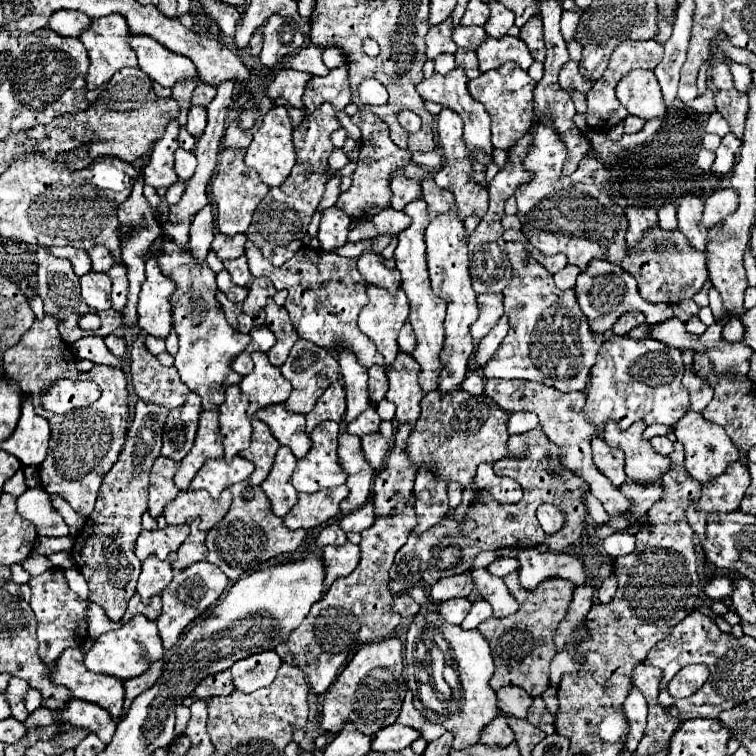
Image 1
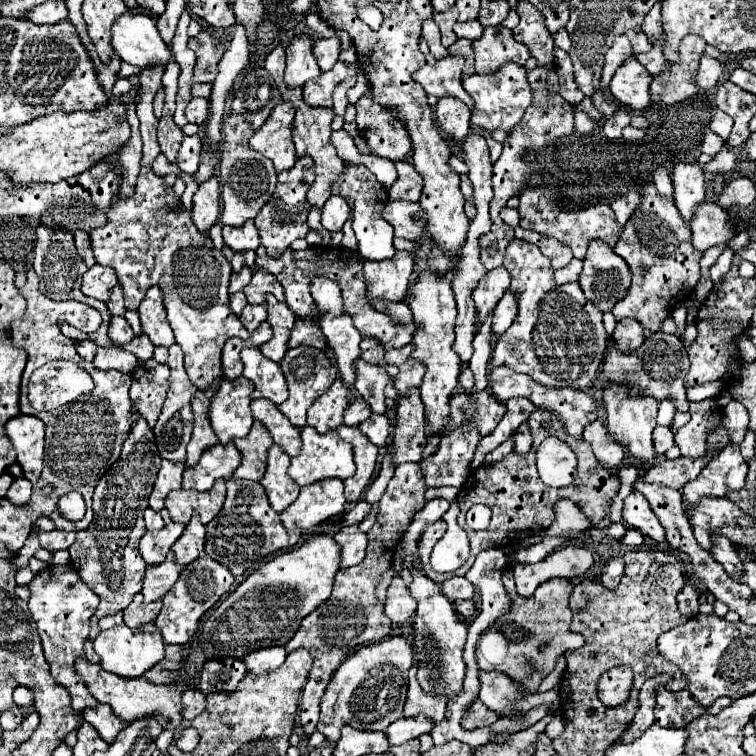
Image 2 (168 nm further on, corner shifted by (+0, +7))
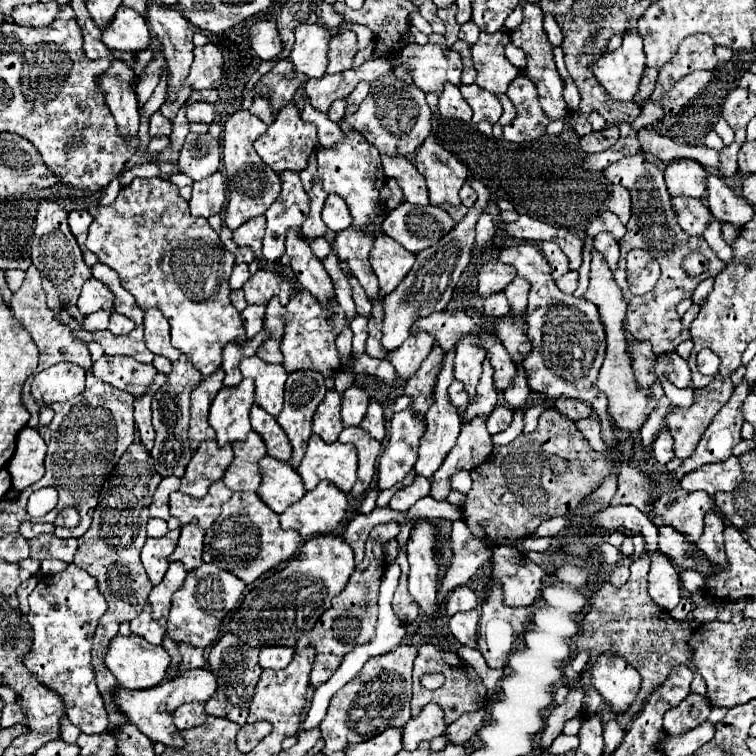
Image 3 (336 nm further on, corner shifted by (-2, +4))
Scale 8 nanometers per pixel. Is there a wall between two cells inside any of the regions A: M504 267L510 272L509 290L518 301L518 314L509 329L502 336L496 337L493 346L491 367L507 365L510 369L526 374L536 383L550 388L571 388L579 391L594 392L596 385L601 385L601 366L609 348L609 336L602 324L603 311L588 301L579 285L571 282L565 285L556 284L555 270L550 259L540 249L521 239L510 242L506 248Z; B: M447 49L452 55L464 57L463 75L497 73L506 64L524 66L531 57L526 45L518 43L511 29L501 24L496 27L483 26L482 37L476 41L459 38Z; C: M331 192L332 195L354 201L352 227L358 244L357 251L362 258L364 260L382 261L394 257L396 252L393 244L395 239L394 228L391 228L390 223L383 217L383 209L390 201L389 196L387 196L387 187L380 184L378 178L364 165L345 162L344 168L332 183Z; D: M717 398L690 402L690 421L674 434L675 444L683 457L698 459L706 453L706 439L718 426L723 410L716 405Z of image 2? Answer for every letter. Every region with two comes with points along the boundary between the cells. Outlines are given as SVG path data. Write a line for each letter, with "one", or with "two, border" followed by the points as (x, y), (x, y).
A: one
B: two, border (472, 41), (473, 57), (475, 73)
C: one
D: one

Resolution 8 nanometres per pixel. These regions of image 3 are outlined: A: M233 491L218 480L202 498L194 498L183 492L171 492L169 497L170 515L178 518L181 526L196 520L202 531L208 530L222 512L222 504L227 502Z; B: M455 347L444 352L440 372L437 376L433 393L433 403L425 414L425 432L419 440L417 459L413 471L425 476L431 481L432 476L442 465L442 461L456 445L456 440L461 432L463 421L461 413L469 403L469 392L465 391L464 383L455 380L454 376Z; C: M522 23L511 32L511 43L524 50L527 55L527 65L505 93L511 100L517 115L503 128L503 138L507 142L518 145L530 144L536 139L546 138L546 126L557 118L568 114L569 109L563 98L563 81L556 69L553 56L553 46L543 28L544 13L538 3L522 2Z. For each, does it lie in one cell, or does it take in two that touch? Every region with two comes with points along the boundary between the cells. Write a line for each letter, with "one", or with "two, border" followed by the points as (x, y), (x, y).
A: one
B: two, border (454, 378), (447, 387), (447, 393), (451, 403), (460, 413)
C: two, border (524, 71), (524, 74), (535, 86), (541, 109), (550, 121)

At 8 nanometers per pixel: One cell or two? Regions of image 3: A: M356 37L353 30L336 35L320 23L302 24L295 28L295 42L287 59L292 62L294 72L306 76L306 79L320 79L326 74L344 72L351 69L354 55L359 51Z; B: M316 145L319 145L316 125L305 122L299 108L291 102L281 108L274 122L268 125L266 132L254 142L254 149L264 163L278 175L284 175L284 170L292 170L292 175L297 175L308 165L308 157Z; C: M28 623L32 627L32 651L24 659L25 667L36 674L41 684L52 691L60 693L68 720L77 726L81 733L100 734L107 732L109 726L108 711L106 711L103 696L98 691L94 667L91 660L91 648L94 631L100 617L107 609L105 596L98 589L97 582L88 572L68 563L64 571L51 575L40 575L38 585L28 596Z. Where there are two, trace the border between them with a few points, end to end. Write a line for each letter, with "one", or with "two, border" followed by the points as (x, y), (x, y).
A: two, border (333, 34), (327, 44), (327, 73)
B: one
C: one

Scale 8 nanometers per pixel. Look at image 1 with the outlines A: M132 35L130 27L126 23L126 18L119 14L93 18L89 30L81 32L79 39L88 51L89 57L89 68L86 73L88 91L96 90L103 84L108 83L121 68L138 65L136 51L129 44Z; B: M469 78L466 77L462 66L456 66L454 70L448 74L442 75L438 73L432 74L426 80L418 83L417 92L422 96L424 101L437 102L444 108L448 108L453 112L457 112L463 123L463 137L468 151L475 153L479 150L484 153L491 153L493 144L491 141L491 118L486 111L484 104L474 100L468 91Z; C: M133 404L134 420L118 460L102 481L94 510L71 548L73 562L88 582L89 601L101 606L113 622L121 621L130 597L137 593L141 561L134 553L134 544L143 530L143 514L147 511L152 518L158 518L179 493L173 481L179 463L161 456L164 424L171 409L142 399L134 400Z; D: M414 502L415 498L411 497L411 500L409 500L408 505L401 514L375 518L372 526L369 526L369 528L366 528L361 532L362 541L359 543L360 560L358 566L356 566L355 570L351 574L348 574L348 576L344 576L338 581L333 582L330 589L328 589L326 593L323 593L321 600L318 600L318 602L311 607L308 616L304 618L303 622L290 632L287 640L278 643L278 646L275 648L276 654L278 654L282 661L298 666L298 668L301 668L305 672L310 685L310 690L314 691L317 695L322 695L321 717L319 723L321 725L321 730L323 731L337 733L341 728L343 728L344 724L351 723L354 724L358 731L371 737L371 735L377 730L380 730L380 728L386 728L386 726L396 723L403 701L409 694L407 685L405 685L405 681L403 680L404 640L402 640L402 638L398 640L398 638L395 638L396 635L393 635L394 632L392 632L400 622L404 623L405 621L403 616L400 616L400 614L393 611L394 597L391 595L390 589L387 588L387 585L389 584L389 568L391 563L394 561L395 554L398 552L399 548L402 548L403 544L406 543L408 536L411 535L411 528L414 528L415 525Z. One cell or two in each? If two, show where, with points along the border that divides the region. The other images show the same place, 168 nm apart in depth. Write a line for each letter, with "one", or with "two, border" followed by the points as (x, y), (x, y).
A: one
B: one
C: two, border (160, 456), (153, 461), (149, 470), (147, 510)
D: two, border (392, 635), (377, 641), (364, 643), (321, 694)

